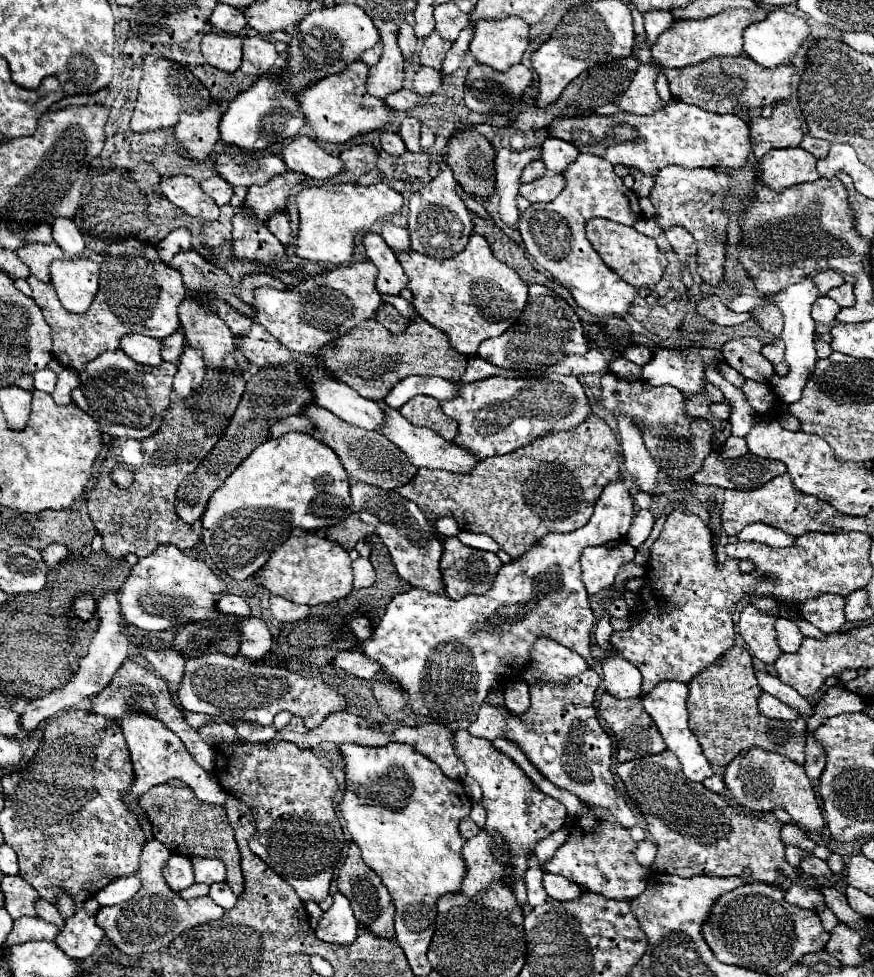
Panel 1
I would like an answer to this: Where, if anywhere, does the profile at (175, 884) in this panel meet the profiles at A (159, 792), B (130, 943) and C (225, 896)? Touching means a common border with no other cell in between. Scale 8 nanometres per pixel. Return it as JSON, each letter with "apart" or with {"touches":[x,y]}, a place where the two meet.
{"A":{"touches":[180,854]},"B":{"touches":[164,878]},"C":"apart"}

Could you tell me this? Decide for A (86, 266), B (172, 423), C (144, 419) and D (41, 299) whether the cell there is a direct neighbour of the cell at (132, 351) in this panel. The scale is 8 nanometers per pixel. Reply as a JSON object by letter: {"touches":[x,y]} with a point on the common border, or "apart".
{"A":"apart","B":"apart","C":{"touches":[138,362]},"D":{"touches":[139,334]}}

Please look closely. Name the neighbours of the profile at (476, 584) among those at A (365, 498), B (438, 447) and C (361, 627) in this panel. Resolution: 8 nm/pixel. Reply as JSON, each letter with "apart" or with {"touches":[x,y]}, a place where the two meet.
{"A":{"touches":[441,571]},"B":"apart","C":"apart"}

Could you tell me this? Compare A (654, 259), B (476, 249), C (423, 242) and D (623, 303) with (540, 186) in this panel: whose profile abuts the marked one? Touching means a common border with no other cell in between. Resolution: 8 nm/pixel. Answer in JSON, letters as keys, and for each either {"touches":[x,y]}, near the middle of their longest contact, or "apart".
{"A":"apart","B":"apart","C":"apart","D":{"touches":[557,195]}}

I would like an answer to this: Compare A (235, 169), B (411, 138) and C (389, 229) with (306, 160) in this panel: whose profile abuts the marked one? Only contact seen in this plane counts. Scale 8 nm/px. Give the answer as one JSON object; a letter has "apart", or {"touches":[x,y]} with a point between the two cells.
{"A":{"touches":[283,161]},"B":"apart","C":"apart"}

